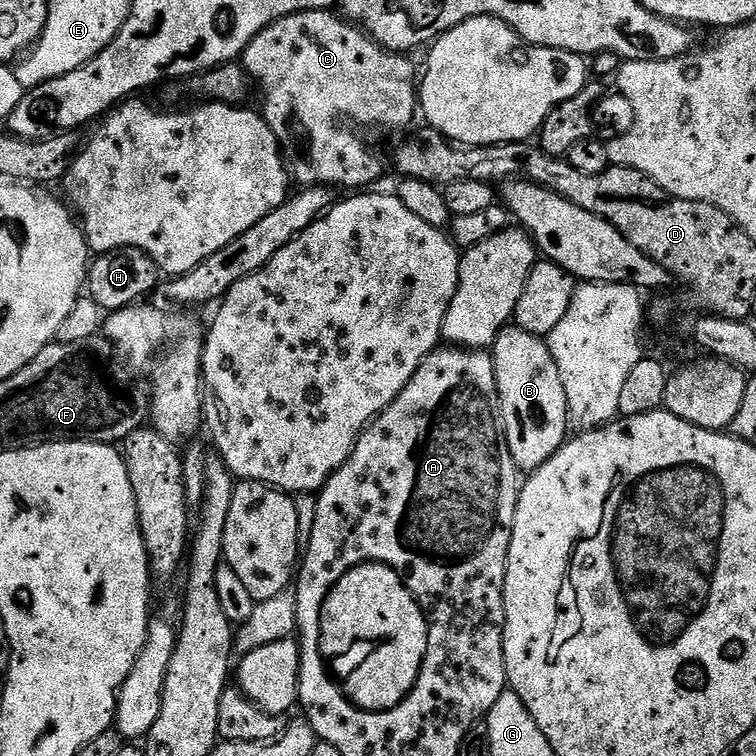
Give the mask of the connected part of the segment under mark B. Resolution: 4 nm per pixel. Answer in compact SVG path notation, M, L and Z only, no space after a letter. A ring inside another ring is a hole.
M515 326L506 327L500 331L500 335L496 337L496 343L490 349L490 355L496 371L500 411L504 422L504 433L510 446L510 454L521 473L531 474L537 468L542 467L570 436L568 399L566 390L562 390L562 374L558 374L558 366L550 354L547 343L541 337Z

